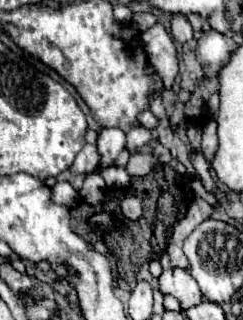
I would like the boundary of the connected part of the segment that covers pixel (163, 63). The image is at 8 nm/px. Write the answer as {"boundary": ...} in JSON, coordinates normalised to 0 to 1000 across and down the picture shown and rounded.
{"boundary":[[[638,72],[621,91],[580,103],[580,128],[613,197],[638,209],[646,234],[671,253],[671,272],[704,278],[712,247],[728,241],[728,166],[704,109],[663,72]]]}

